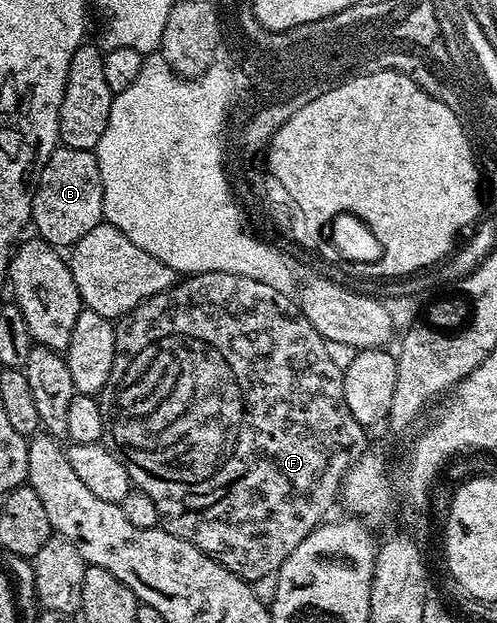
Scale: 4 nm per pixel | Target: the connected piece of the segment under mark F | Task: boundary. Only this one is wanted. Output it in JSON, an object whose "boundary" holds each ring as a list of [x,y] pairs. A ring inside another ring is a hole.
{"boundary":[[[205,272],[184,277],[171,289],[147,298],[140,306],[118,319],[113,372],[109,372],[107,386],[102,392],[109,436],[117,436],[109,440],[119,440],[117,444],[123,444],[131,462],[137,464],[137,468],[127,470],[127,475],[138,489],[146,492],[153,504],[157,504],[162,529],[193,544],[248,584],[268,576],[269,573],[279,573],[293,548],[297,548],[297,544],[301,544],[301,540],[312,534],[315,527],[330,515],[327,513],[330,512],[331,505],[334,502],[336,505],[340,497],[343,477],[368,449],[368,431],[357,424],[357,420],[353,420],[353,412],[349,412],[349,404],[345,404],[344,367],[335,363],[331,351],[332,347],[327,339],[319,335],[313,324],[309,324],[309,320],[299,309],[298,301],[291,294],[282,294],[277,288],[269,288],[269,284],[261,284],[261,280],[229,272]],[[135,436],[139,436],[141,446],[131,444],[133,440],[137,440]],[[143,454],[149,458],[145,470],[141,466]]]}

